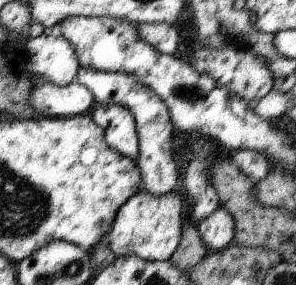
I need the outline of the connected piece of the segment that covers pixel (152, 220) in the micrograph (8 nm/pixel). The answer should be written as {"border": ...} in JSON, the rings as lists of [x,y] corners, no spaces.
{"border":[[[178,188],[166,195],[156,197],[142,189],[125,201],[107,233],[108,245],[114,257],[134,255],[134,257],[141,257],[144,261],[170,260],[180,243],[184,194],[185,192]]]}

